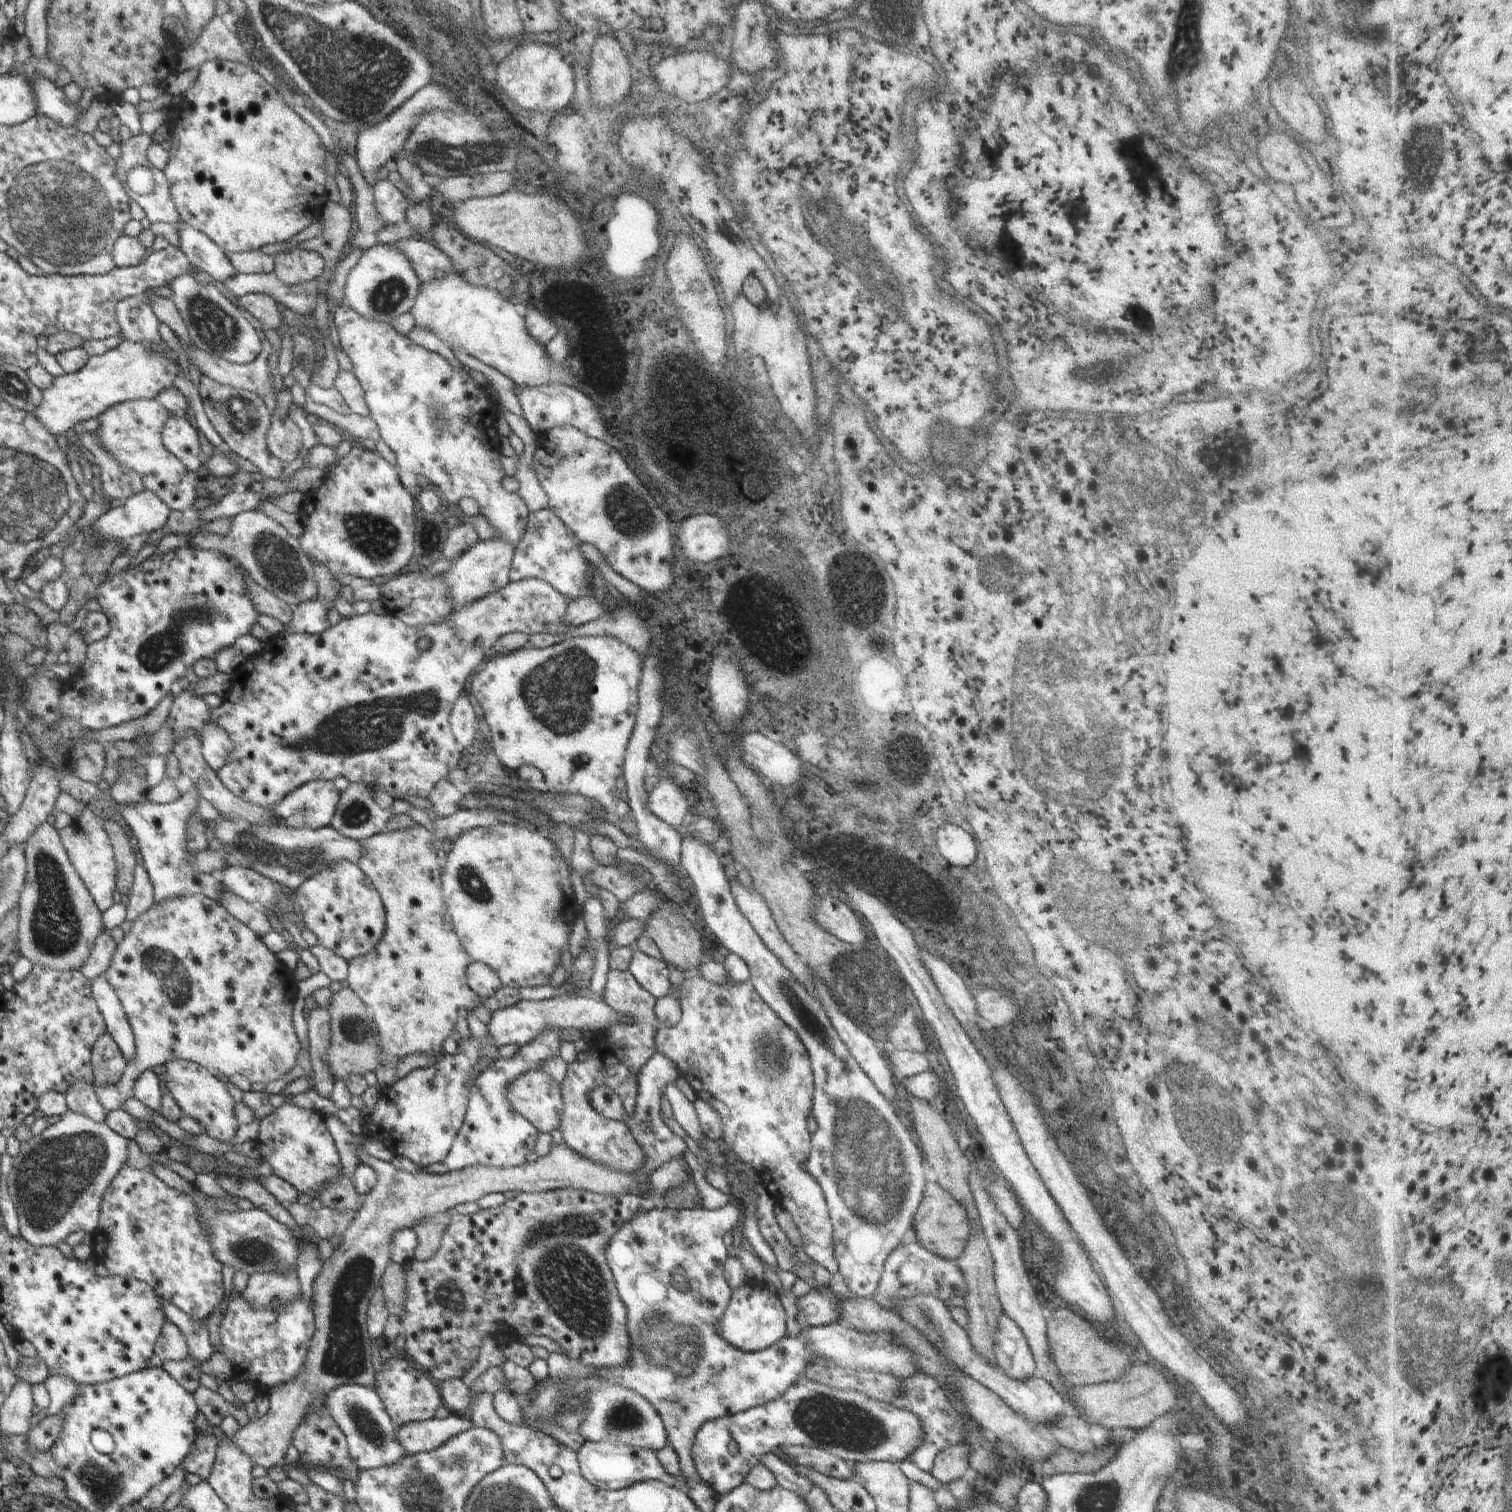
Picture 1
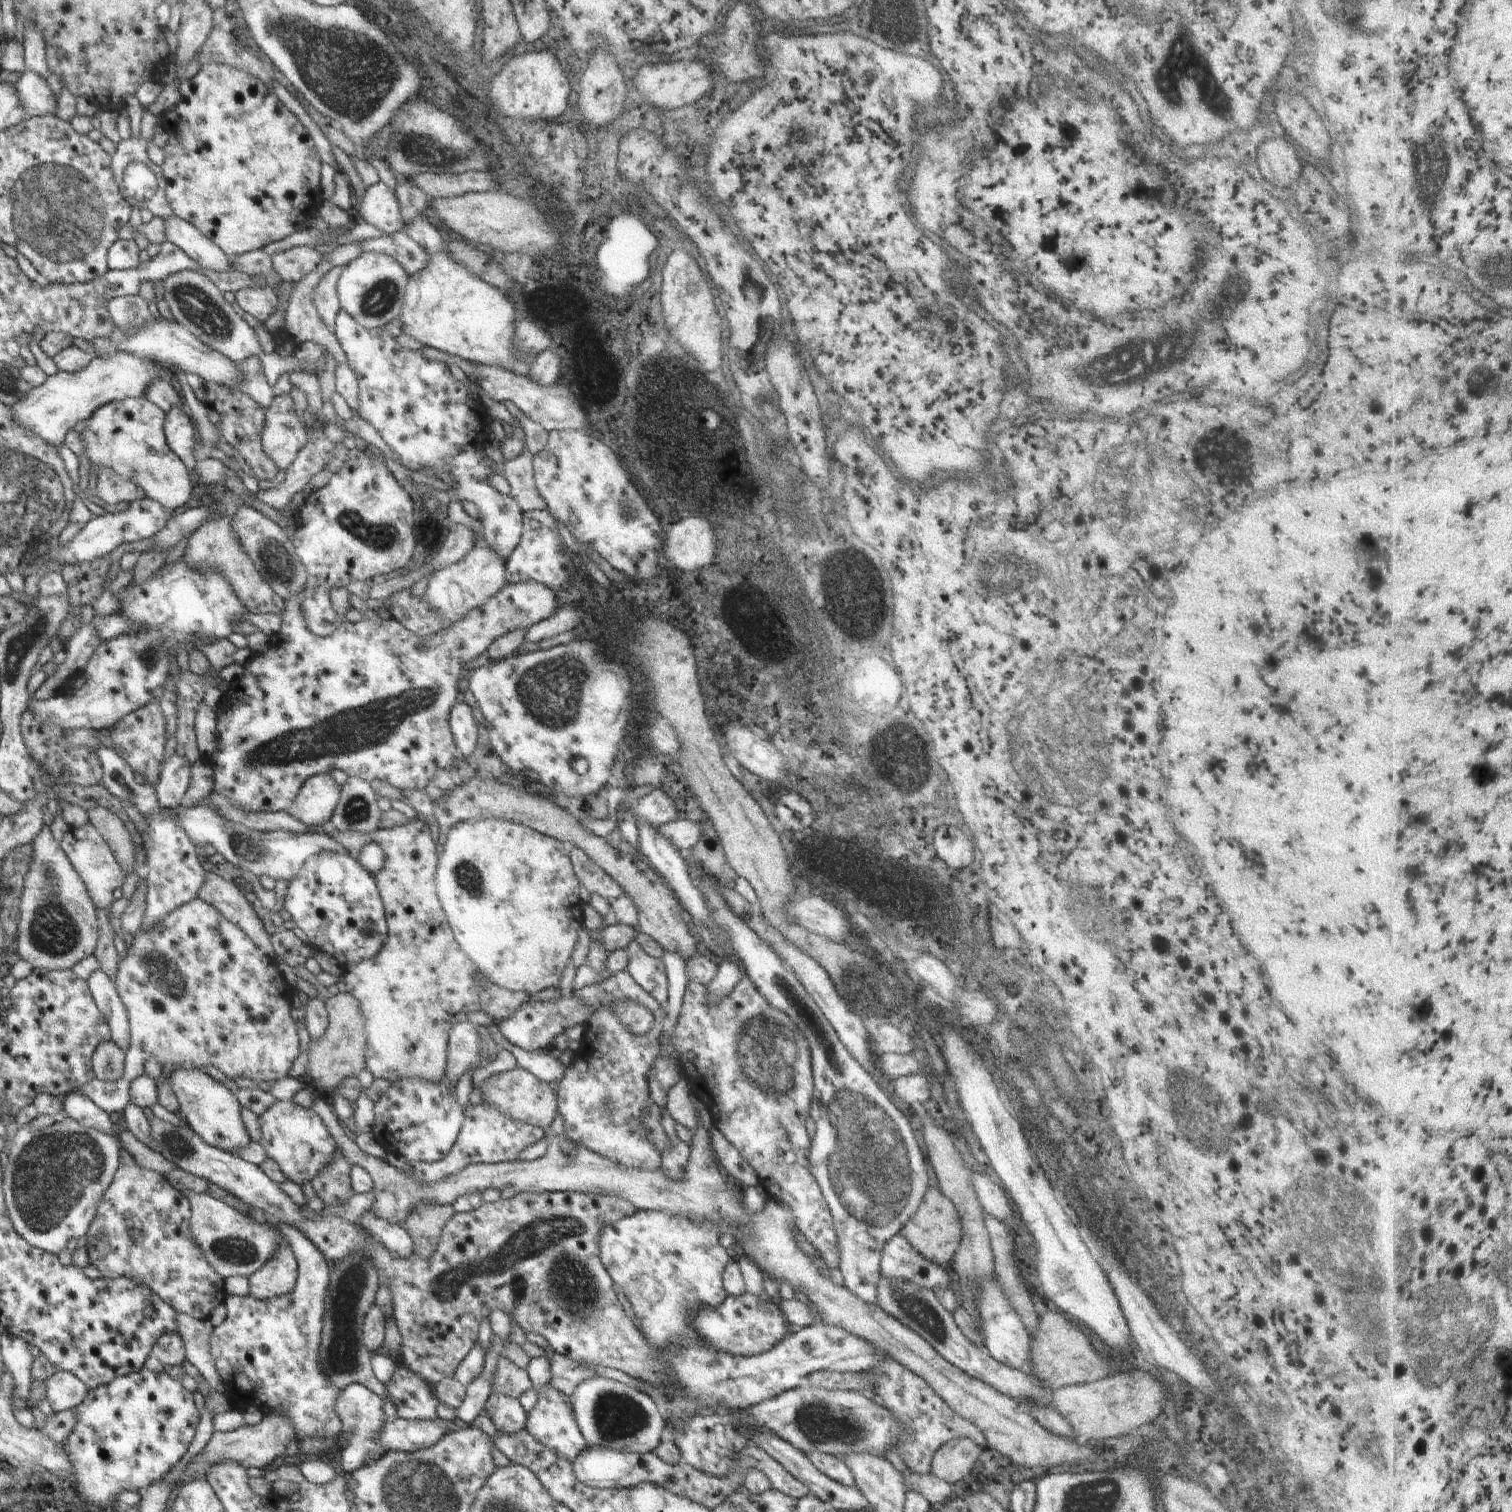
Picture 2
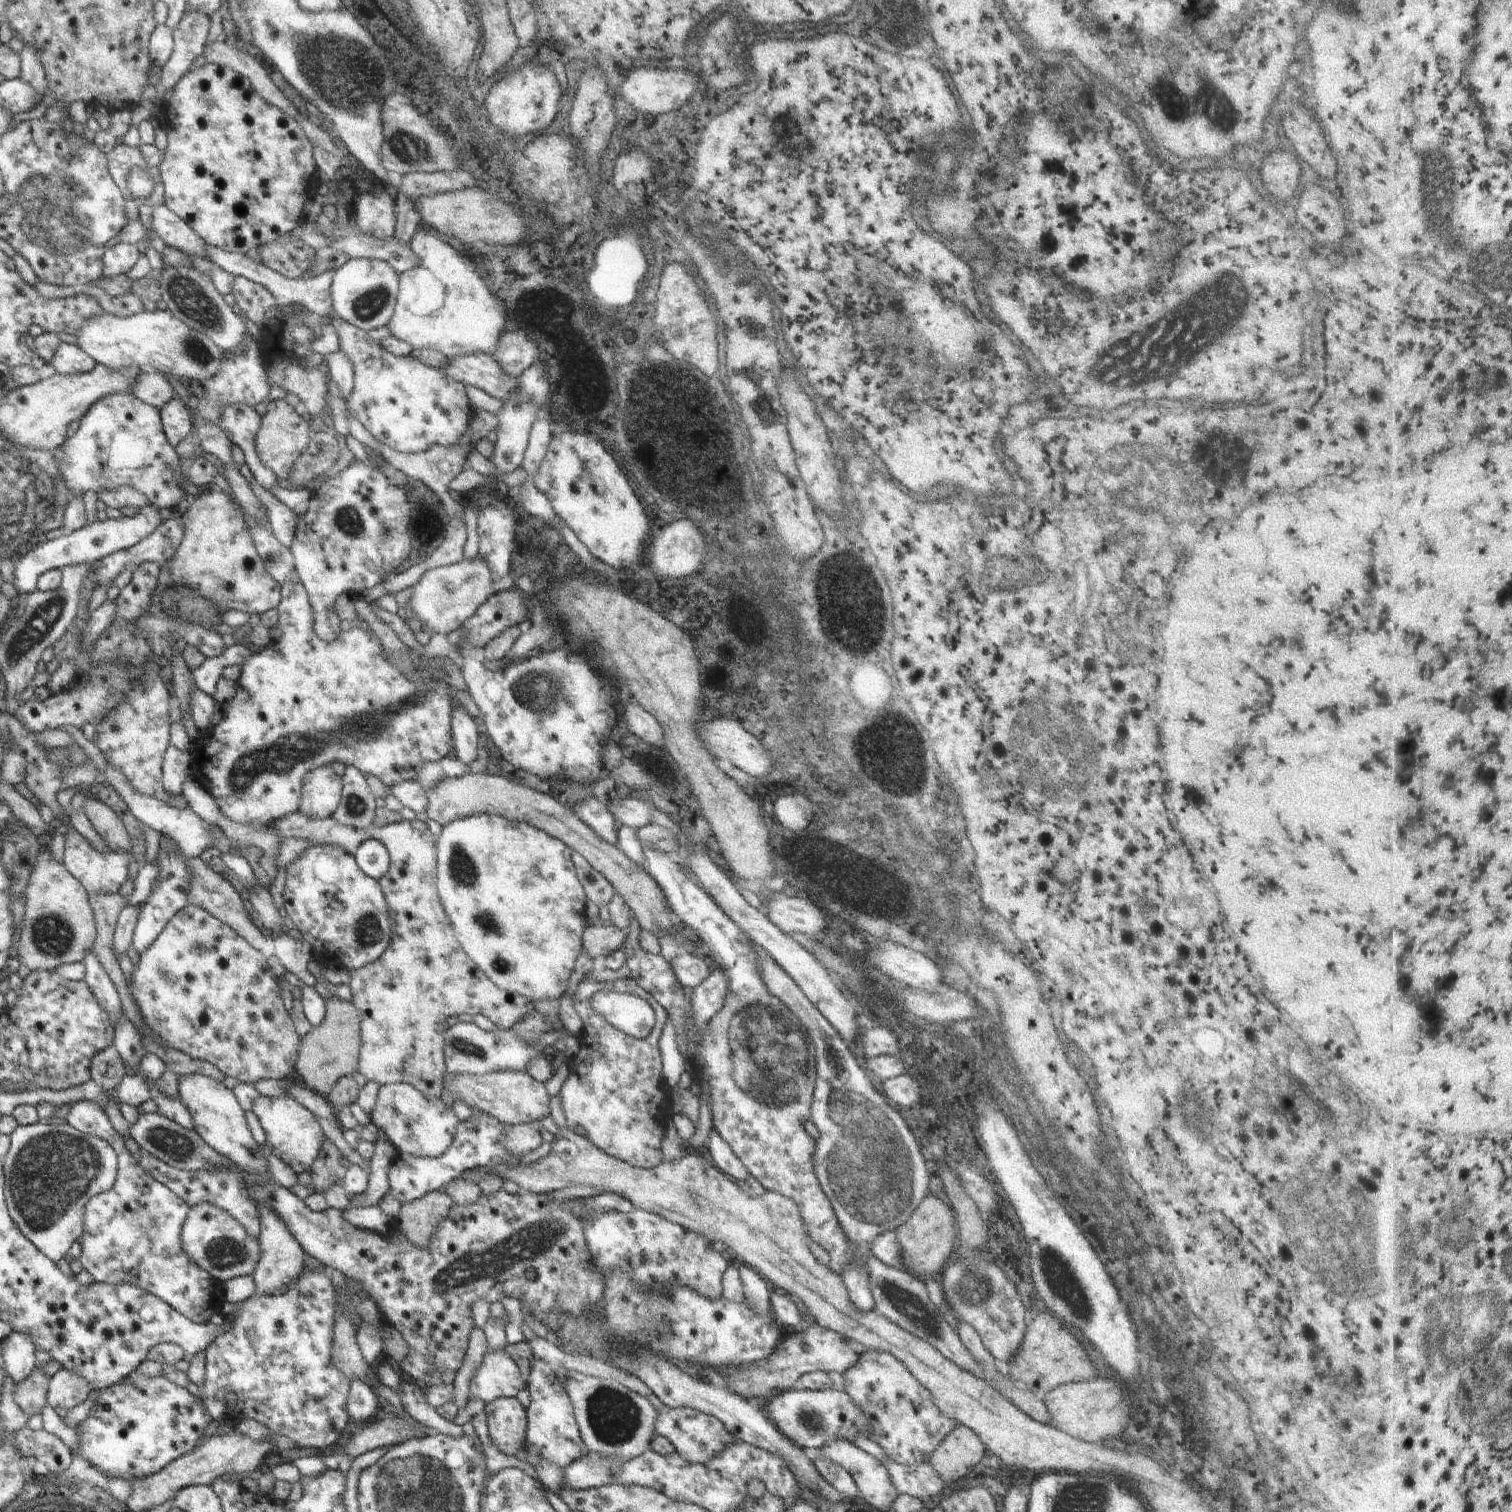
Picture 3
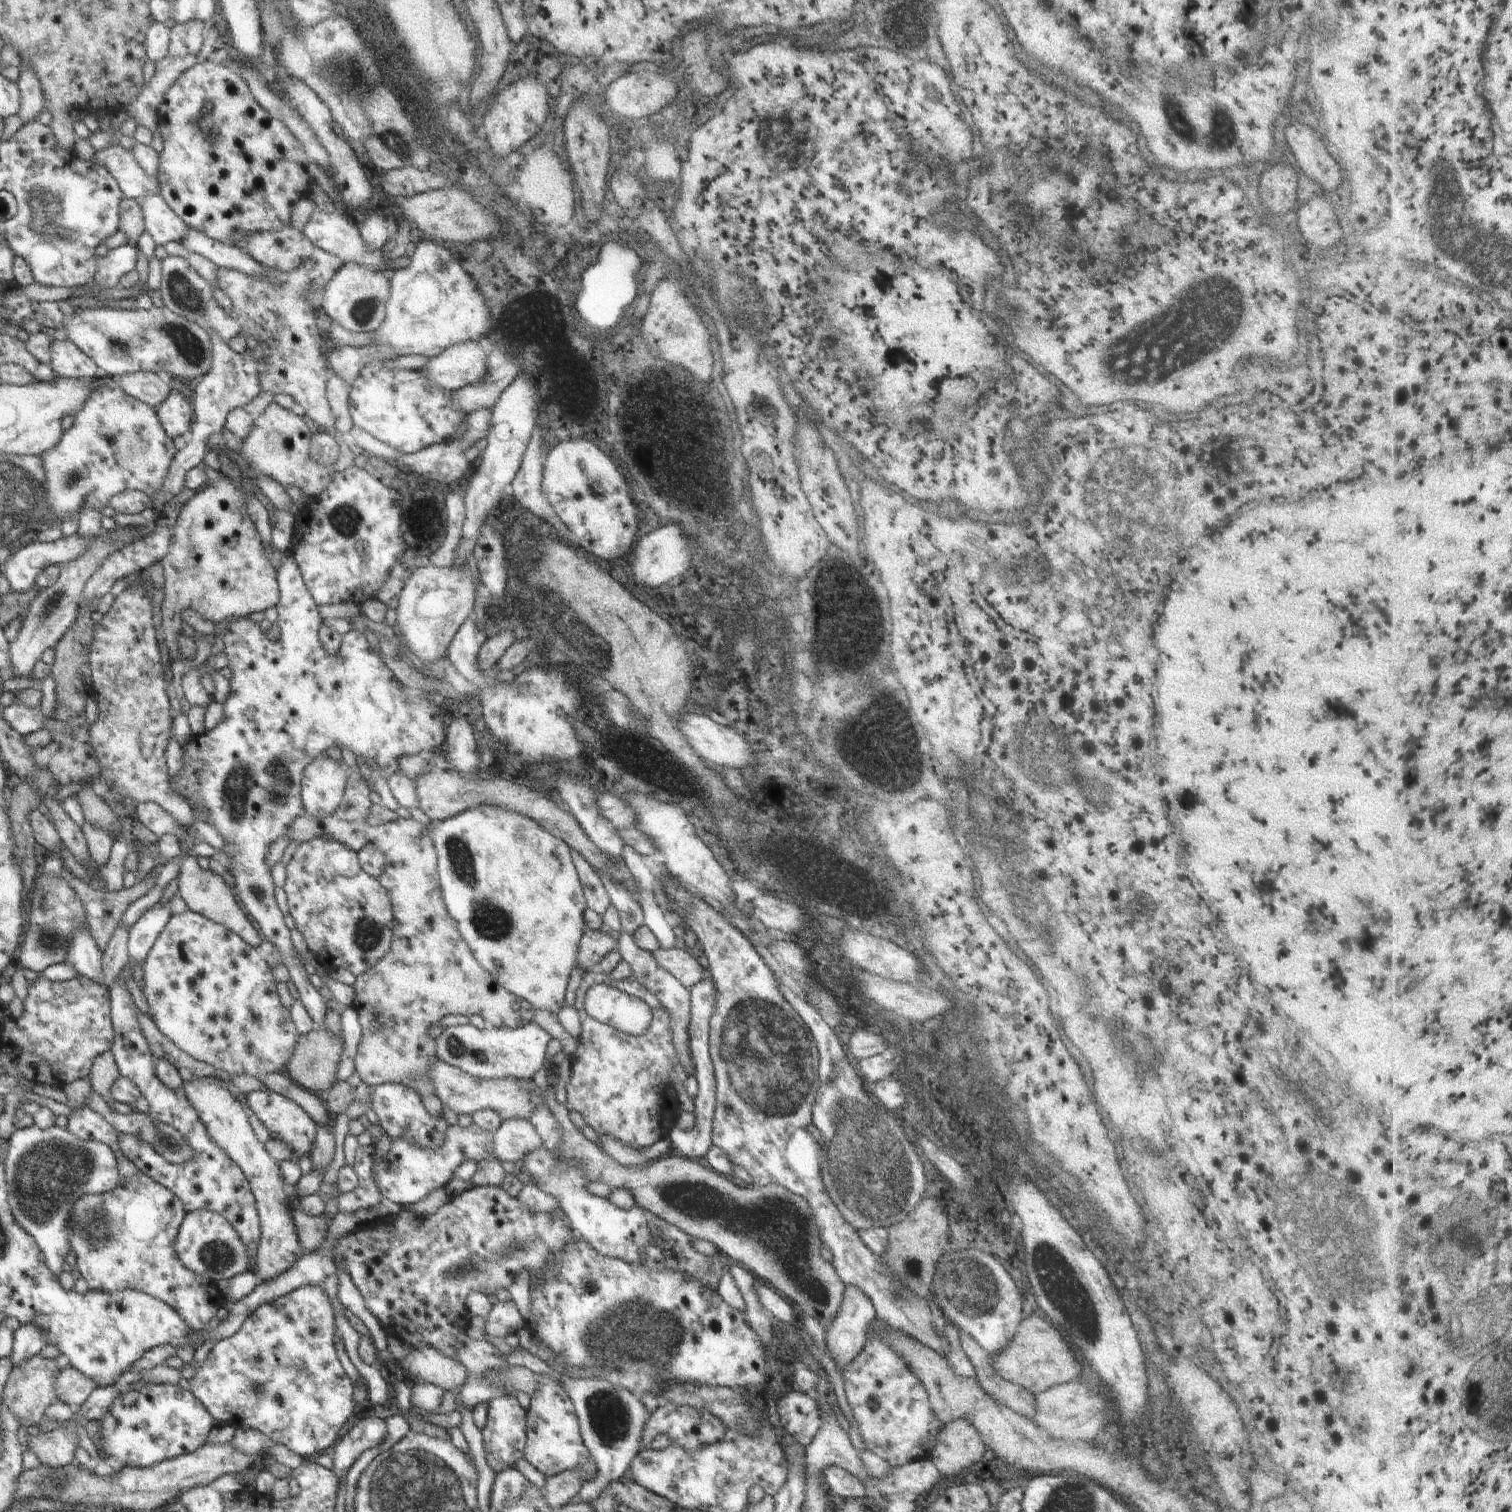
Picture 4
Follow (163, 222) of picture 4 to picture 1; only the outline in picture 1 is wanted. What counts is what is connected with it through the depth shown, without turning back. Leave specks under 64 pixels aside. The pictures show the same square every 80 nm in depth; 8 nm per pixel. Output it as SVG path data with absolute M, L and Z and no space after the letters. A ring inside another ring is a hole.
M190 224L176 225L179 248L185 256L199 270L206 272L215 282L230 280L237 270L230 260L208 236L190 226Z

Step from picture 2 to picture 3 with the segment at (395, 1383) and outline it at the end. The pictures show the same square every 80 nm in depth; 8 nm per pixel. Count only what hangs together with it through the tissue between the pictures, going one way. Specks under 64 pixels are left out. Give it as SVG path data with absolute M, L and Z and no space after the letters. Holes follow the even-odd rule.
M402 1380L400 1390L398 1390L398 1398L402 1402L404 1412L416 1422L434 1428L435 1433L442 1433L450 1438L462 1436L462 1427L454 1422L447 1422L442 1416L437 1415L436 1410L432 1406L428 1406L428 1402L424 1400L422 1389L418 1388L416 1384Z

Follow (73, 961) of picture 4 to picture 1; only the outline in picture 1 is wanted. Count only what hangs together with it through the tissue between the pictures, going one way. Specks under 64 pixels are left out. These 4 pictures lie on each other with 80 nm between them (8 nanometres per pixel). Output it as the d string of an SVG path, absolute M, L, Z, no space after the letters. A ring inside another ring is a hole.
M104 974L96 976L91 981L90 990L105 1021L107 1033L110 1034L112 1041L116 1042L126 1062L130 1062L134 1058L136 1046L123 1004L120 1003L114 988L108 984Z

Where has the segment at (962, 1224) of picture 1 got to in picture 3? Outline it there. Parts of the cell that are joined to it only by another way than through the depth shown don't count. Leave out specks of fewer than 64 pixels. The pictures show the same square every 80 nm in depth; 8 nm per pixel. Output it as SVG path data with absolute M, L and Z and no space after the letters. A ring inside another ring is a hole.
M930 1192L921 1199L920 1205L910 1214L910 1218L894 1230L894 1236L900 1242L904 1272L922 1284L927 1284L940 1271L946 1258L955 1255L956 1230L952 1210Z

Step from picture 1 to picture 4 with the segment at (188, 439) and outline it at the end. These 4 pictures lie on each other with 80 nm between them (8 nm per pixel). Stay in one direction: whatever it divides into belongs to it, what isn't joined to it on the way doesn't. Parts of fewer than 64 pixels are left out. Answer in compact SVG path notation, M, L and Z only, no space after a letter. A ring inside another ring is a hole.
M174 390L166 400L154 408L160 426L169 438L187 436L192 424L193 407L188 399Z

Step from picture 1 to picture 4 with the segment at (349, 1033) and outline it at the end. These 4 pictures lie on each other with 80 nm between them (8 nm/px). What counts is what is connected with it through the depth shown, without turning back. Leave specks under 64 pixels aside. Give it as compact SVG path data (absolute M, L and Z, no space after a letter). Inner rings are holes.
M315 1027L308 1034L298 1035L297 1042L292 1052L292 1058L284 1069L286 1073L298 1086L310 1093L319 1094L321 1091L327 1092L337 1081L336 1072L344 1052L344 1037L332 1036L326 1028Z

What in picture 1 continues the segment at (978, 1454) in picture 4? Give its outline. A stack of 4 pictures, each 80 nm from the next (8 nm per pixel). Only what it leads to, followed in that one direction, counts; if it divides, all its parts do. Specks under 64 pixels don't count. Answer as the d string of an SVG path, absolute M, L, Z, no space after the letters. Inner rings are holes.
M954 1444L942 1450L934 1460L930 1474L940 1483L947 1484L962 1479L970 1466L968 1460L968 1446L966 1444Z

